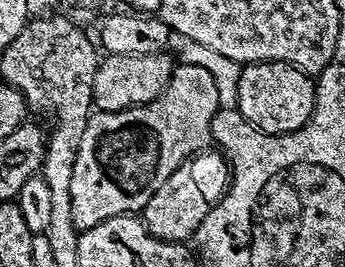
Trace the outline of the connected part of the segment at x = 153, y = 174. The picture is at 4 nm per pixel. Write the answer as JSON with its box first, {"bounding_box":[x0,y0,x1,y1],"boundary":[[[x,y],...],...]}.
{"bounding_box":[71,64,221,231],"boundary":[[[195,64],[176,65],[173,69],[173,75],[169,78],[169,83],[165,85],[165,90],[155,100],[151,100],[142,106],[129,106],[125,110],[107,110],[104,112],[90,113],[89,123],[83,132],[83,144],[79,144],[79,152],[75,156],[75,173],[71,176],[71,220],[75,220],[78,231],[90,230],[95,224],[99,224],[108,218],[114,218],[120,214],[136,215],[138,212],[144,211],[147,200],[151,200],[151,196],[155,196],[155,192],[159,192],[159,188],[163,188],[165,181],[171,176],[171,172],[175,172],[190,158],[208,151],[211,146],[211,120],[216,116],[221,102],[221,90],[218,79],[214,78],[212,72],[205,67],[196,67]]]}

